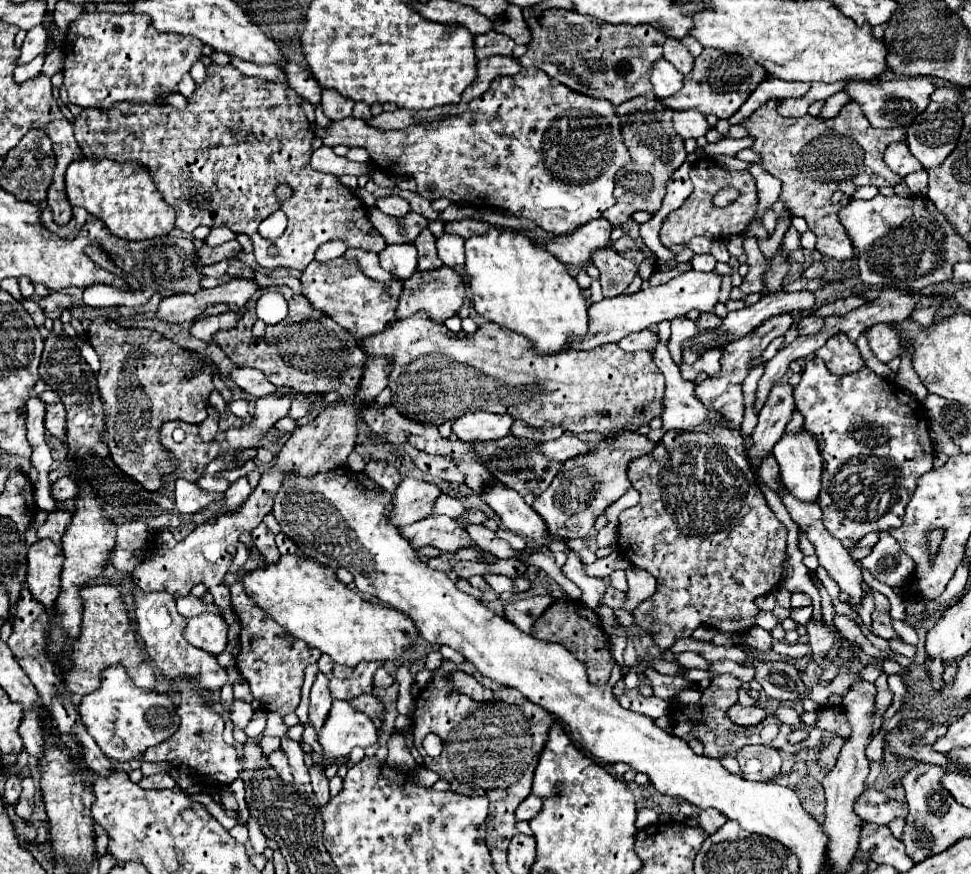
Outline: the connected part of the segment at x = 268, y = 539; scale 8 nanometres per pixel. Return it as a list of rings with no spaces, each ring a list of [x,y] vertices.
[[[261,522],[253,532],[253,542],[255,542],[255,548],[263,554],[263,558],[271,564],[271,562],[279,562],[281,554],[277,550],[277,544],[275,544],[275,534],[267,528],[265,522]]]

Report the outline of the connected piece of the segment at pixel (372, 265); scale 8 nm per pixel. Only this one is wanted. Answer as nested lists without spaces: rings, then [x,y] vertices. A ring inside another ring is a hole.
[[[347,250],[347,254],[345,254],[347,258],[357,258],[359,260],[359,266],[361,266],[361,272],[365,274],[365,276],[369,276],[369,278],[373,278],[373,280],[379,280],[379,282],[389,282],[393,276],[389,274],[389,272],[385,272],[385,270],[381,270],[381,266],[379,266],[379,258],[375,256],[375,254],[371,254],[371,252],[365,252],[365,250]]]

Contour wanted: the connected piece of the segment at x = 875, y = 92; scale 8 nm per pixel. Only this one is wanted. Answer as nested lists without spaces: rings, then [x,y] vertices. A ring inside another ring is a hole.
[[[893,78],[885,82],[847,82],[845,92],[853,102],[857,102],[873,128],[893,128],[893,126],[909,126],[931,102],[933,84],[929,78]]]

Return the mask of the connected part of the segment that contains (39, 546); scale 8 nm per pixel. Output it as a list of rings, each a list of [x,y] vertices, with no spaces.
[[[39,540],[29,548],[25,580],[27,580],[31,594],[45,608],[53,608],[59,596],[61,570],[63,570],[61,544],[55,544],[51,540]]]

